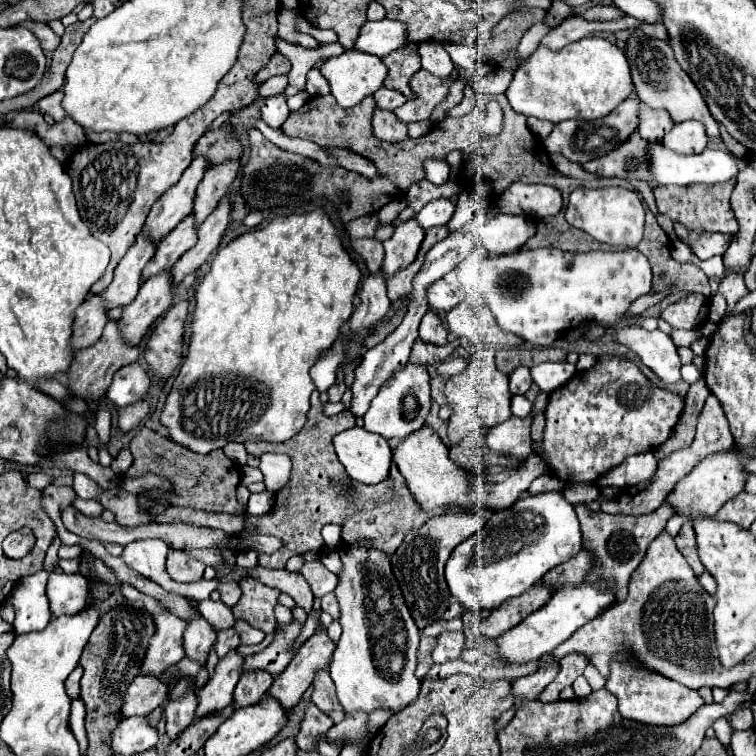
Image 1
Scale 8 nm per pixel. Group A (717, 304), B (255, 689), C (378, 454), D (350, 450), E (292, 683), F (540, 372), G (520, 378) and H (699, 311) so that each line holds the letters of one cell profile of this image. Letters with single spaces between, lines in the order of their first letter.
A
B
C D
E
F
G
H

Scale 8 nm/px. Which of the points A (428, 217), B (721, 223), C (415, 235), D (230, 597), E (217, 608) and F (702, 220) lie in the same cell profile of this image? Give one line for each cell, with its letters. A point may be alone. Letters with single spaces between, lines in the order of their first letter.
A
B F
C
D
E

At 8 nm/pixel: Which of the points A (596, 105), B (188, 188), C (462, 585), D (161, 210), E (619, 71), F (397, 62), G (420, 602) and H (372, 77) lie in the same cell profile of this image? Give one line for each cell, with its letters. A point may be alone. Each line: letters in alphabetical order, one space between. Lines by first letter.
A E
B D
C
F
G
H

